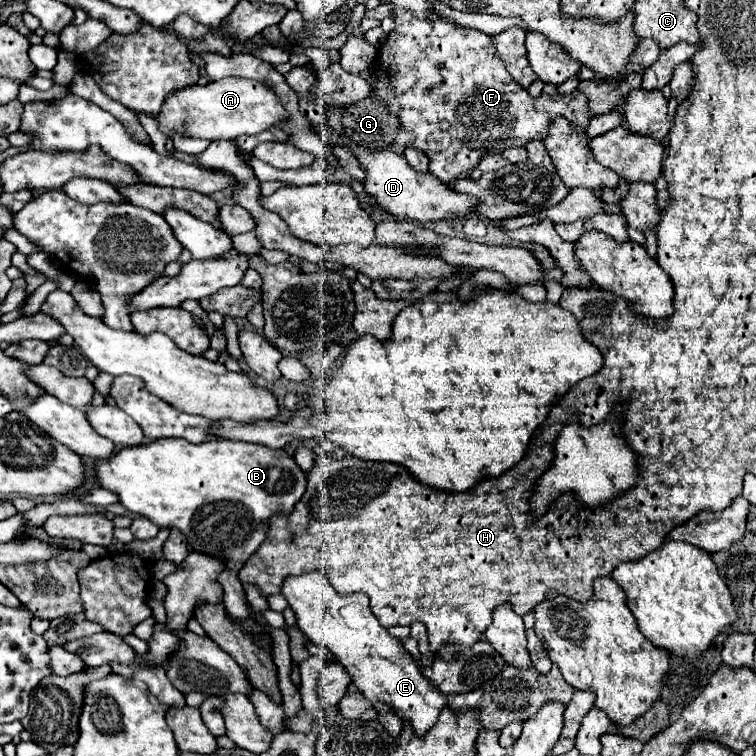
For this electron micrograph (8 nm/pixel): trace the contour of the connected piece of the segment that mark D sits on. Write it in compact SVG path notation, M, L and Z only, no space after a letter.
M348 144L348 150L358 158L358 162L366 172L366 182L364 182L366 192L376 200L376 204L382 210L390 212L396 218L420 220L420 222L460 218L460 216L468 216L472 206L478 204L472 196L454 192L430 172L420 174L412 170L412 166L406 162L402 154L396 154L392 150L366 150L354 144Z

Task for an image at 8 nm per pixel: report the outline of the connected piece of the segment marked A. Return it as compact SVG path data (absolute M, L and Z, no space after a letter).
M222 78L206 86L186 86L178 94L168 96L156 120L166 136L172 130L178 130L192 138L234 140L242 134L268 130L284 118L288 118L288 112L282 106L280 96L276 96L276 92L272 92L266 84L246 78Z

